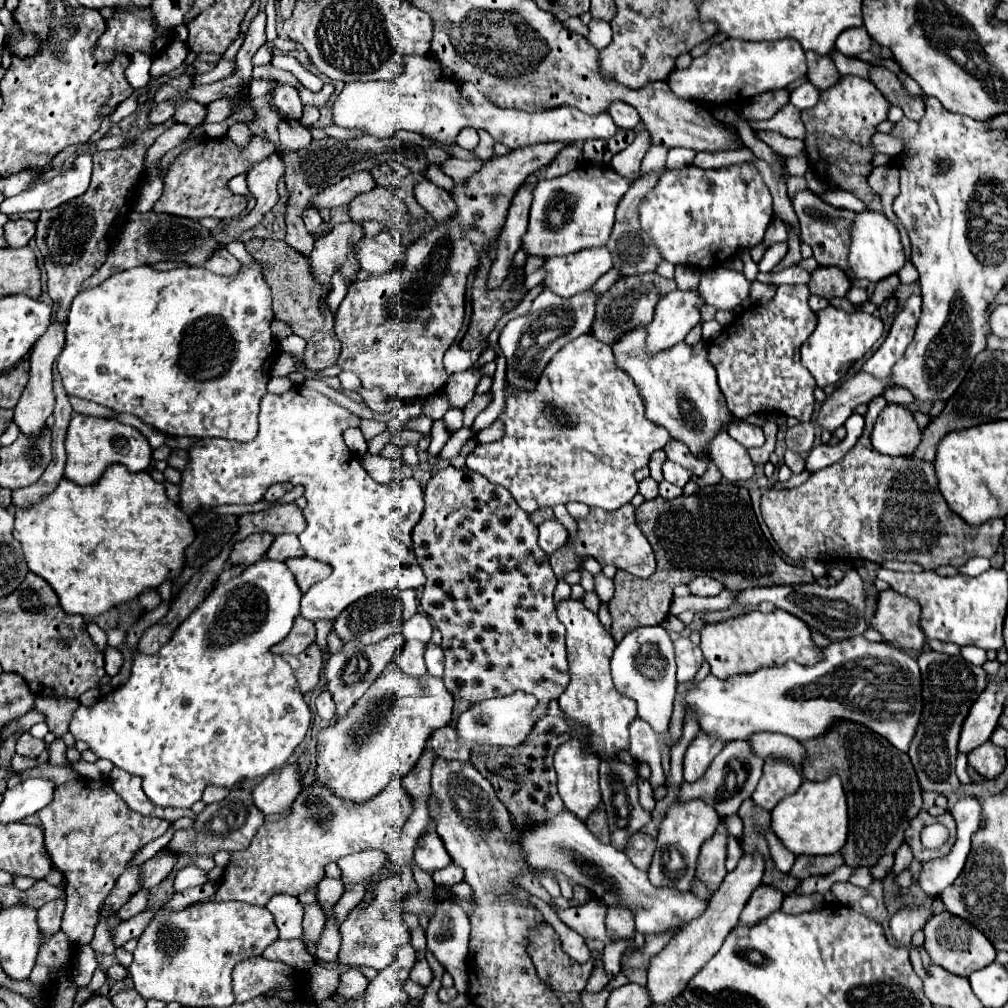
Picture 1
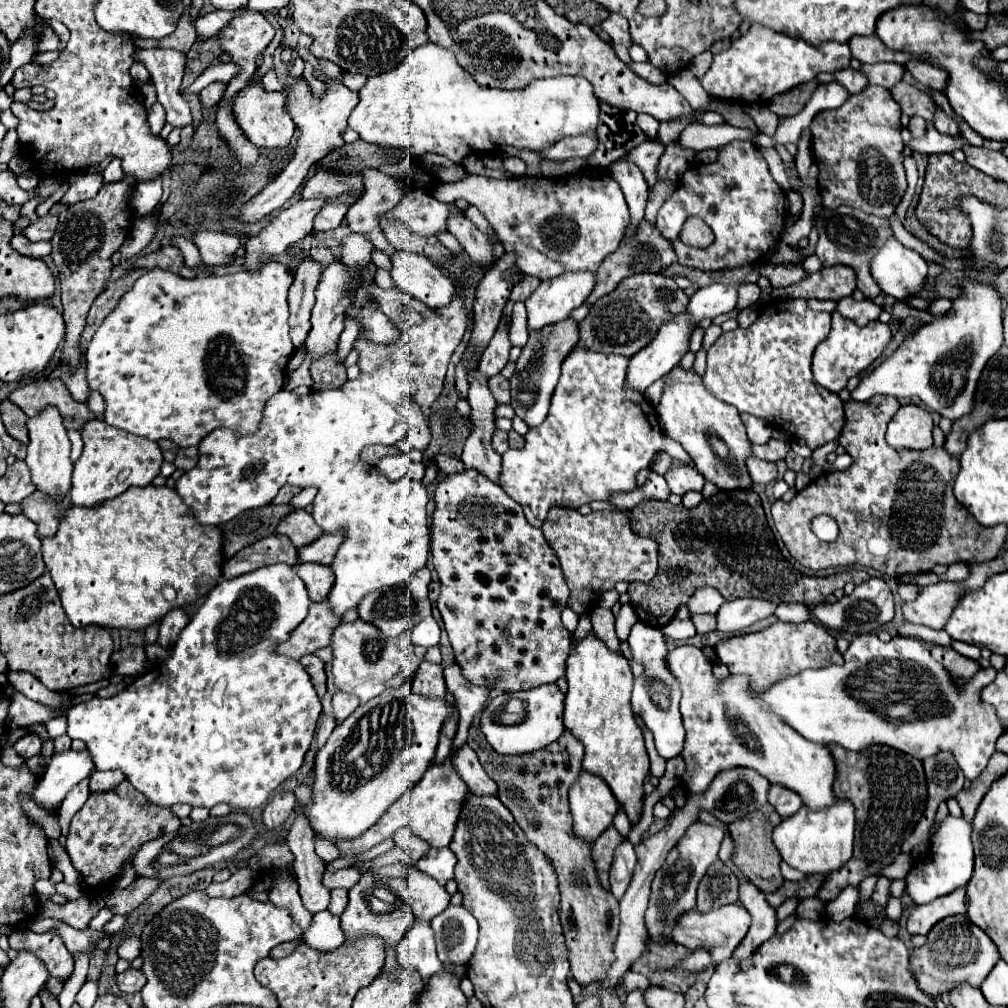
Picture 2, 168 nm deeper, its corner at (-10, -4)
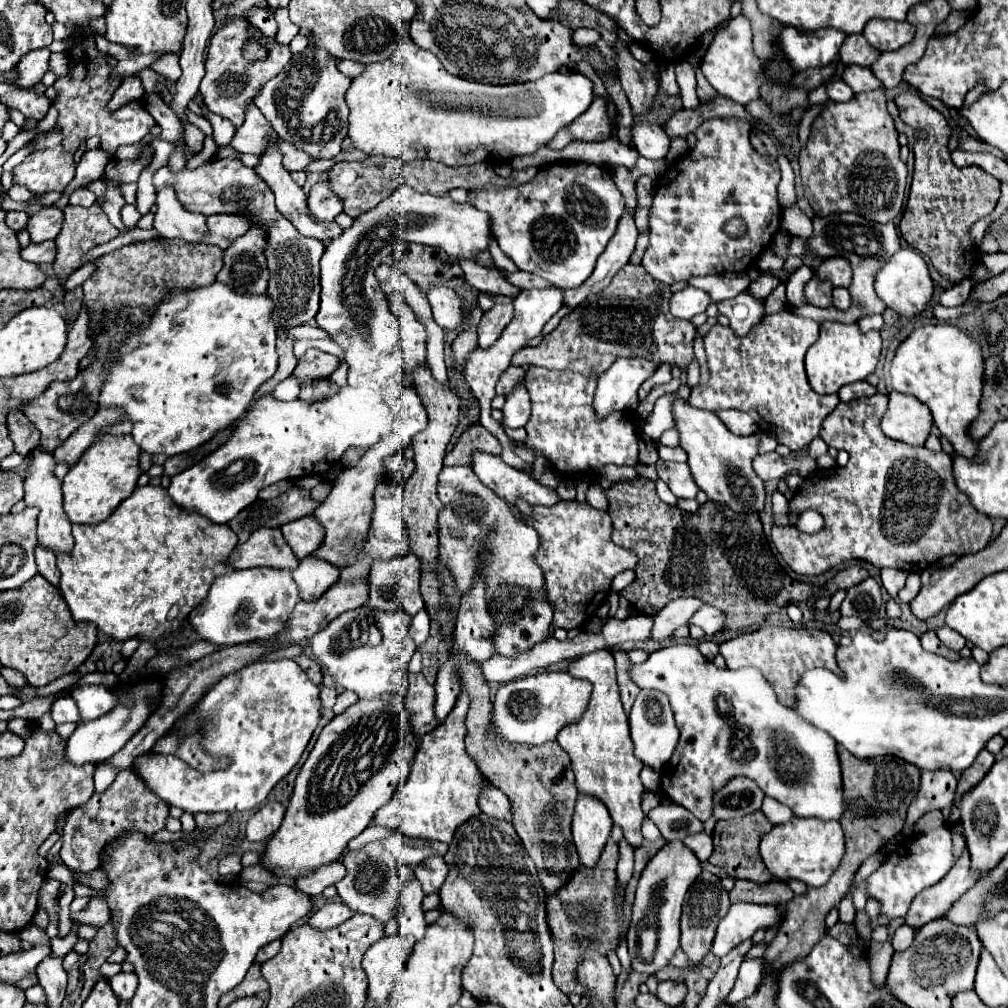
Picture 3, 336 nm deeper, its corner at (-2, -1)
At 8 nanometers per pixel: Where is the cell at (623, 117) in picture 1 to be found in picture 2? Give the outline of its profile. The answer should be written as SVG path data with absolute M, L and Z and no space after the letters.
M639 114L639 116L637 116L637 124L639 124L639 128L645 132L645 136L647 136L649 140L655 140L657 130L659 130L659 122L657 122L653 116L649 116L649 114Z

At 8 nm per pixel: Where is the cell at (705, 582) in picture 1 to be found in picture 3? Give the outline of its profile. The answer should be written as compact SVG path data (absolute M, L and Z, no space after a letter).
M679 597L671 601L667 607L663 607L655 617L653 617L653 631L651 637L655 641L661 641L665 637L671 637L673 631L681 625L687 625L689 619L703 607L703 601L697 597Z

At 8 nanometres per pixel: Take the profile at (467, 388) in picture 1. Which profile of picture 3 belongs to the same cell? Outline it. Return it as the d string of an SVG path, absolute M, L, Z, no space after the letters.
M493 305L479 323L479 347L489 349L513 319L513 305Z

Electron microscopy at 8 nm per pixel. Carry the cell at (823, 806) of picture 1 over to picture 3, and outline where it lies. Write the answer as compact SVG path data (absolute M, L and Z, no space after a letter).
M791 817L787 823L775 825L761 839L761 857L775 879L799 879L809 887L821 887L839 867L845 853L843 829L839 821L823 821L817 817Z

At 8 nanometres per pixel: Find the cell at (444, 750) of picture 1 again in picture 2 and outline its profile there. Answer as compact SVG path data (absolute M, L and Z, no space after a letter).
M463 746L453 754L453 766L471 788L471 792L475 792L477 796L497 796L497 784L487 776L483 766L479 764L477 754L469 746Z

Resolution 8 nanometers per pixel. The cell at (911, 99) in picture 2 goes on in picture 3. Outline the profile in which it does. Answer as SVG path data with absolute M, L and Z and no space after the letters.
M899 93L893 101L901 111L899 117L907 125L911 125L913 129L927 131L927 139L917 141L917 149L913 149L914 173L911 193L899 229L903 231L903 239L913 249L931 259L943 279L959 283L971 277L973 267L979 263L977 247L973 247L969 239L969 229L977 219L989 215L995 209L1001 197L1001 183L979 167L957 169L953 165L948 149L951 131L947 119L929 103L925 103L919 95Z

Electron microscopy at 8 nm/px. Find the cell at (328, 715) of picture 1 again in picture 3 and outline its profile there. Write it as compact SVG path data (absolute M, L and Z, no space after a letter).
M343 691L343 693L339 693L339 695L337 695L337 703L335 703L335 707L333 707L335 715L343 713L343 711L345 711L349 705L353 705L355 701L357 701L355 693L351 693L351 691Z

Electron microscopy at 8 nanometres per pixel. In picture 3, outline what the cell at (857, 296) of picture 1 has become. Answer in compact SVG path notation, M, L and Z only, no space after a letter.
M833 289L833 305L835 305L837 309L847 311L847 309L849 309L849 305L851 305L849 291L847 291L847 289Z

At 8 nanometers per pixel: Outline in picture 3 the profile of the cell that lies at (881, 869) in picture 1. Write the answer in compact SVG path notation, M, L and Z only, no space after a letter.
M845 895L843 901L839 903L839 919L843 923L853 923L855 919L855 907L853 907L853 895Z

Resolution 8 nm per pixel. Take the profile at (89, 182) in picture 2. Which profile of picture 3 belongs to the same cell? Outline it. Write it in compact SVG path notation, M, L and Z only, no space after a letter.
M79 187L79 189L75 189L73 193L71 193L71 197L69 197L69 203L71 205L91 205L95 201L95 193L91 191L91 189L87 189L87 187Z

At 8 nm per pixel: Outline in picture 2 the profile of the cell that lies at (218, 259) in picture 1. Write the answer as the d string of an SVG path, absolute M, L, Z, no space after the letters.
M197 226L193 230L193 244L199 248L203 262L209 266L233 262L235 252L241 248L241 240L237 236L225 232L213 232L203 226Z

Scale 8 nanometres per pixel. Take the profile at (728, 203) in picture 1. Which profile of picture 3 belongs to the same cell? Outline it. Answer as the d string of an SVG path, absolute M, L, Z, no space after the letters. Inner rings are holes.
M711 119L705 121L697 131L697 145L679 161L673 163L675 171L667 181L659 183L655 189L649 231L651 243L643 255L643 267L651 277L667 285L675 281L687 281L695 275L715 275L715 273L741 273L761 255L761 251L771 243L773 235L781 225L781 205L777 201L779 171L767 159L763 159L749 143L751 125L743 119ZM733 217L741 217L747 225L745 235L731 237L725 233L725 223Z

